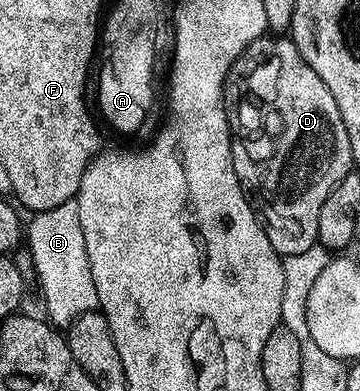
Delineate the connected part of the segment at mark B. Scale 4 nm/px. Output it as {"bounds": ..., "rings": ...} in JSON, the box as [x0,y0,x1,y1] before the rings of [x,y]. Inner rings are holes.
{"bounds":[25,201,99,328],"rings":[[[77,201],[57,204],[57,208],[38,211],[35,218],[25,226],[25,244],[31,248],[29,257],[35,276],[39,276],[39,288],[43,292],[43,302],[47,305],[46,321],[56,328],[66,328],[90,310],[99,310],[97,300],[97,284],[93,284],[93,276],[89,272],[89,252],[85,252],[85,232],[81,232],[81,212],[77,212]]]}

